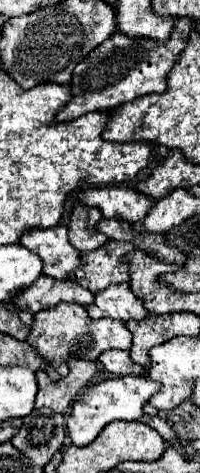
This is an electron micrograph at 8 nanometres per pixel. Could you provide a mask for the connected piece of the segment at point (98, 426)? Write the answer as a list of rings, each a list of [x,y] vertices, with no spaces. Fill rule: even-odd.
[[[116,376],[116,378],[88,386],[78,396],[78,400],[72,406],[72,414],[68,416],[66,428],[68,428],[70,440],[76,446],[88,446],[98,438],[98,434],[104,430],[106,424],[114,420],[140,420],[144,414],[142,412],[144,402],[148,402],[148,398],[156,392],[158,392],[156,382],[148,380],[146,376],[120,376],[120,378]]]

